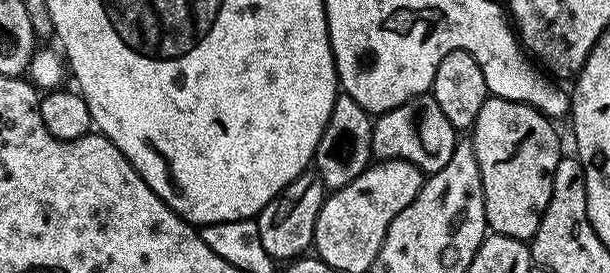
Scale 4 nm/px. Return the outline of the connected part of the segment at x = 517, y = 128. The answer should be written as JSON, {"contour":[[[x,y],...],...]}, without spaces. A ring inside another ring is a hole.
{"contour":[[[489,97],[482,109],[478,109],[478,117],[470,129],[470,142],[482,177],[484,221],[495,234],[525,241],[531,240],[536,234],[546,213],[546,205],[550,205],[554,169],[558,169],[558,161],[562,158],[560,135],[556,127],[557,124],[538,109],[509,99]]]}

